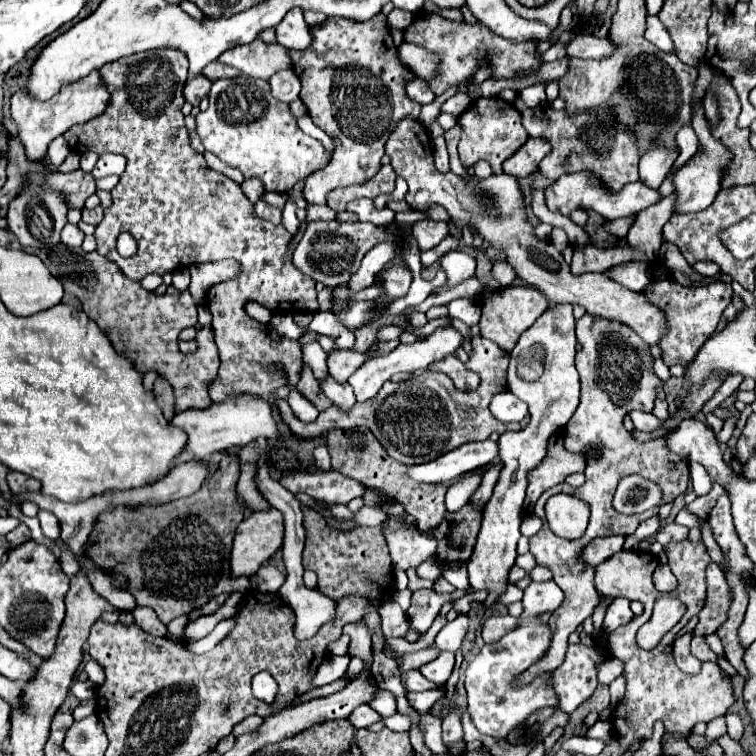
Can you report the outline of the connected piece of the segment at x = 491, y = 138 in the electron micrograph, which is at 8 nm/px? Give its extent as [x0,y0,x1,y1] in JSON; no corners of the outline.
[457,98,529,174]

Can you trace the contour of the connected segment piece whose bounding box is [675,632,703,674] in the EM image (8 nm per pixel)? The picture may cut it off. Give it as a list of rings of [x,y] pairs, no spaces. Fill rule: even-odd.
[[[691,632],[683,634],[677,642],[675,642],[675,660],[677,660],[677,666],[687,672],[687,674],[697,674],[701,672],[701,660],[695,658],[689,650],[689,644],[691,644]]]

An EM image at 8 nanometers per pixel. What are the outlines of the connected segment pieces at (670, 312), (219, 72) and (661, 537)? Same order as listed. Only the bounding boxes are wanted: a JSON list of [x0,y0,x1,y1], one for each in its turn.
[[645,280,733,366],[201,62,227,82],[657,524,689,546]]

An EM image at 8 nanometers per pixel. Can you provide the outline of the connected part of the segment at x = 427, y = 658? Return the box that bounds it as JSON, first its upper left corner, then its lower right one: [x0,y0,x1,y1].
[401,650,439,670]

